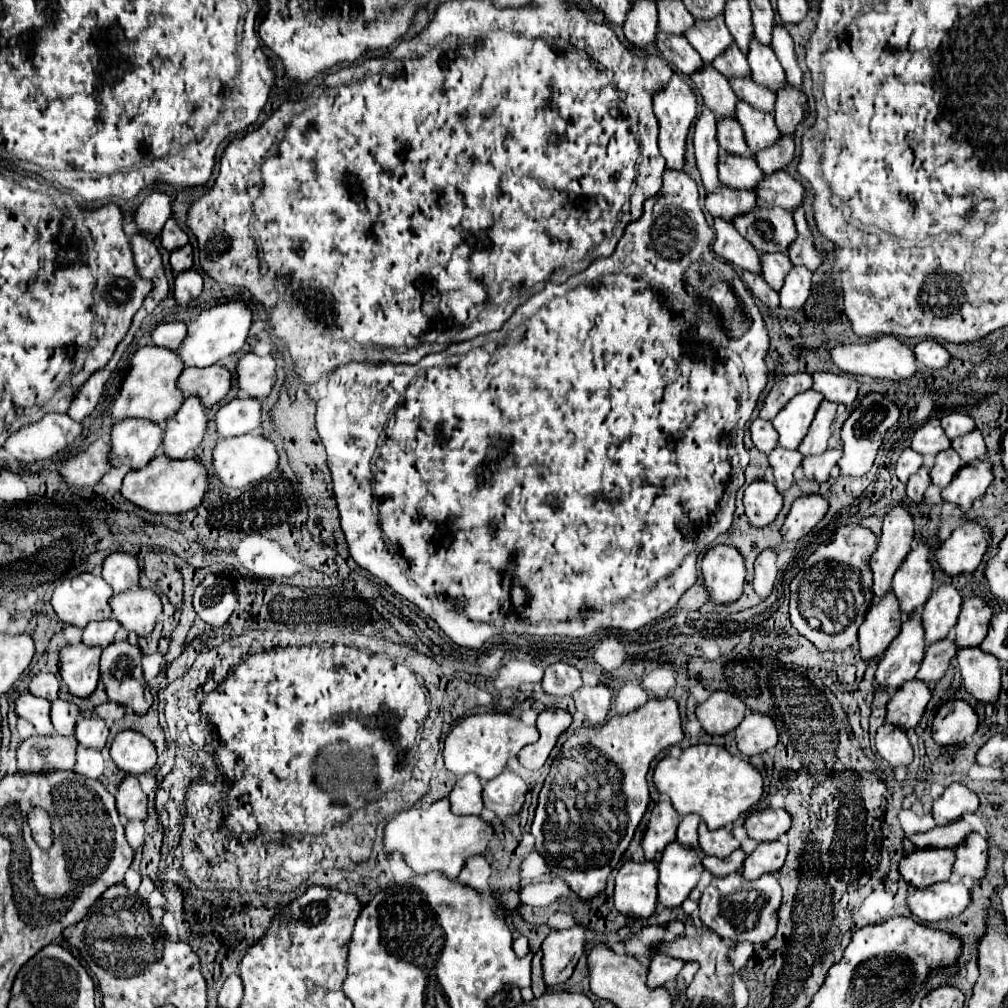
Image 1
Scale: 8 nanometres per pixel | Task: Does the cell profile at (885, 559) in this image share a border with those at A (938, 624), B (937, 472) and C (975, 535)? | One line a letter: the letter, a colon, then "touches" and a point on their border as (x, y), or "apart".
A: apart
B: apart
C: apart

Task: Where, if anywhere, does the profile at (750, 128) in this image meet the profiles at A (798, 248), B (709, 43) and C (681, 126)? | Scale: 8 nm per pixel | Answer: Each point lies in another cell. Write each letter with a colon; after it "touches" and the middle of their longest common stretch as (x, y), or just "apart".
A: apart
B: apart
C: apart

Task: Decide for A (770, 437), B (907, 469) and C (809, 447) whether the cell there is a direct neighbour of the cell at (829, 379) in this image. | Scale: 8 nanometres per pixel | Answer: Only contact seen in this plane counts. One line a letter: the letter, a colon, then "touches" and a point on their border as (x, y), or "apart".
A: apart
B: apart
C: touches (830, 400)

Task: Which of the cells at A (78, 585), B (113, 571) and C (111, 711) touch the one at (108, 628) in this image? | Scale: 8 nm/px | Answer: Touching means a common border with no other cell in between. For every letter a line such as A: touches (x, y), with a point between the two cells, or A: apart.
A: touches (96, 621)
B: apart
C: apart

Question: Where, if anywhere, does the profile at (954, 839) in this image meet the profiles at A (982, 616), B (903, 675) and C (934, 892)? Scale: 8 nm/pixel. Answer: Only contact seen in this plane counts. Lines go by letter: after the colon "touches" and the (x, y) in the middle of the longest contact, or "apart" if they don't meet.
A: apart
B: apart
C: apart

